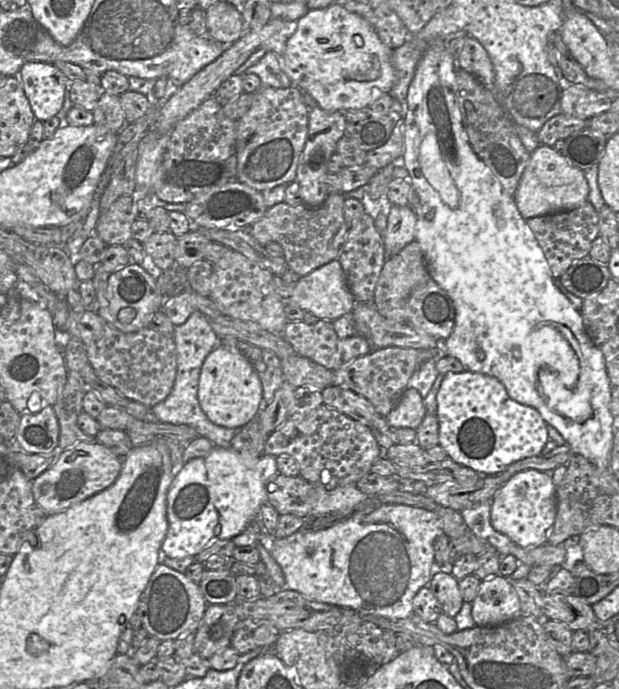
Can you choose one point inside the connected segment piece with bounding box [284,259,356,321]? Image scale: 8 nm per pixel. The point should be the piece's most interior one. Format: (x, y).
(324, 291)

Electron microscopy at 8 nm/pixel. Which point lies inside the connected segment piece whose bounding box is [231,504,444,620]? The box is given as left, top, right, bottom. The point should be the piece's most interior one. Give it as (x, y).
(374, 563)

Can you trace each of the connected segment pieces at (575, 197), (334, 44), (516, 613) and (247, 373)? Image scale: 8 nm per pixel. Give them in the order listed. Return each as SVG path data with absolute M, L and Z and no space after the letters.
M540 145L530 154L529 162L521 176L514 200L521 216L528 220L576 209L588 201L589 186L584 171L559 154L552 146Z
M333 4L322 9L309 10L297 21L294 33L287 40L281 56L281 68L294 86L311 95L318 106L328 112L363 109L383 93L389 93L395 82L391 63L393 50L378 37L372 25L360 15Z
M500 574L481 581L477 595L471 604L472 618L479 627L499 626L518 617L527 617L521 615L519 597L509 579Z
M218 344L203 362L197 396L202 410L212 423L224 428L241 428L259 413L263 391L251 362L239 351L232 352Z

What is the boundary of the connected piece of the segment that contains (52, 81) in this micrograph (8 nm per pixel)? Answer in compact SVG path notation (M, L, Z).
M26 62L19 70L31 110L41 122L57 116L63 106L67 77L53 63Z

